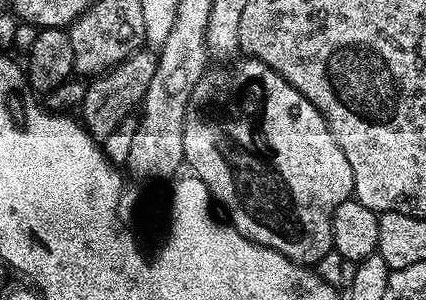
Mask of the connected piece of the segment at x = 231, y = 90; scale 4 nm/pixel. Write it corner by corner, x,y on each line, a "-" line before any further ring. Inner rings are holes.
247,56
242,60
244,62
236,61
234,63
236,66
231,71
212,69
204,74
203,79
197,84
197,88
189,100
189,108
185,112
184,163
189,170
191,166
190,173
194,177
203,181
205,188
211,193
212,199
218,205
219,202
223,205
222,213
225,215
226,221
230,222
237,232
241,232
241,236
245,236
250,242
256,242
265,248
273,248
277,252
281,252
281,256
285,256
301,266
314,267
316,265
314,262
319,262
327,253
329,255
332,253
331,221
333,212
342,202
348,201
356,193
353,168
349,168
349,160
345,156
345,152
341,152
341,144
337,144
333,132
323,119
323,114
317,112
317,108
309,100
305,100
305,96
301,96
301,92
297,92
297,88
293,88
293,84
286,82
280,74
273,72
273,68
269,68
259,58

